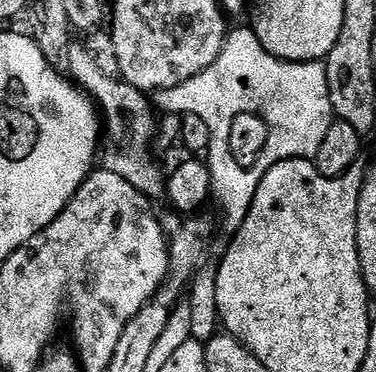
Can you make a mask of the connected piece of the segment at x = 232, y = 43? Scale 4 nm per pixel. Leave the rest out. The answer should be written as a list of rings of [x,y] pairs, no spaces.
[[[248,26],[233,27],[224,42],[224,48],[209,68],[178,86],[155,93],[154,104],[161,113],[169,112],[175,118],[198,115],[206,122],[210,130],[206,163],[208,171],[212,173],[212,196],[214,204],[216,200],[224,215],[224,228],[228,234],[235,234],[242,222],[246,222],[248,208],[264,175],[283,160],[315,158],[318,146],[322,146],[326,130],[330,130],[334,119],[325,65],[315,60],[295,64],[274,58],[260,45],[256,33]]]

